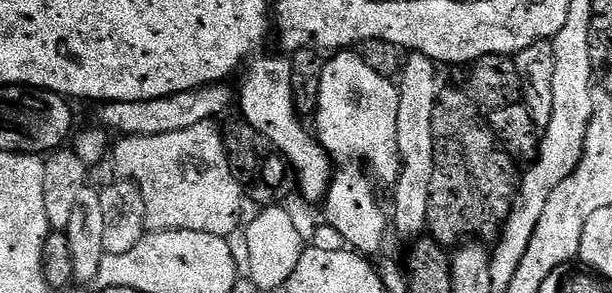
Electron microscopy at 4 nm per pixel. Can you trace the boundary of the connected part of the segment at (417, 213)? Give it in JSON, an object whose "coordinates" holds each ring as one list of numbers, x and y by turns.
{"coordinates":[[410,52,404,58,403,68,399,74,399,111,397,112,397,150,401,164,397,177,397,186,393,189,393,213,391,209,391,225,397,228,401,237,413,237,417,239,426,232,429,220,429,200,431,199,431,187,437,177,437,144,431,131,431,114,435,111,435,99,439,92,437,85,438,66,431,59,427,59,422,53]]}

